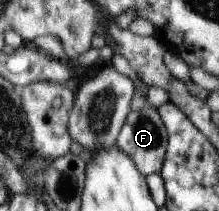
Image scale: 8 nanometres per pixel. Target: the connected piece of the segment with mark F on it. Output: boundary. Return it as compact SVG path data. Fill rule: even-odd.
M144 105L136 112L128 111L116 138L116 148L124 152L136 166L136 170L147 176L160 173L167 146L166 130L155 108Z

